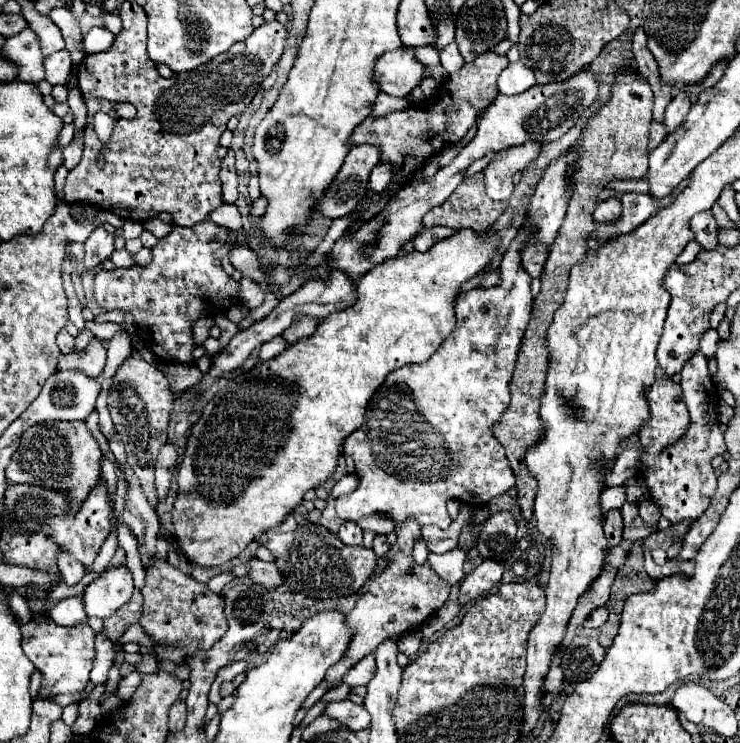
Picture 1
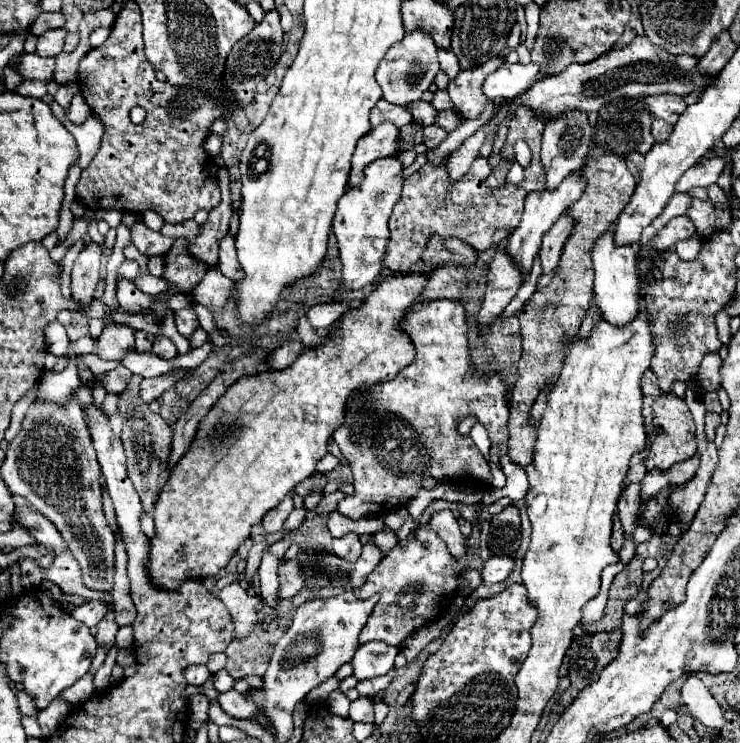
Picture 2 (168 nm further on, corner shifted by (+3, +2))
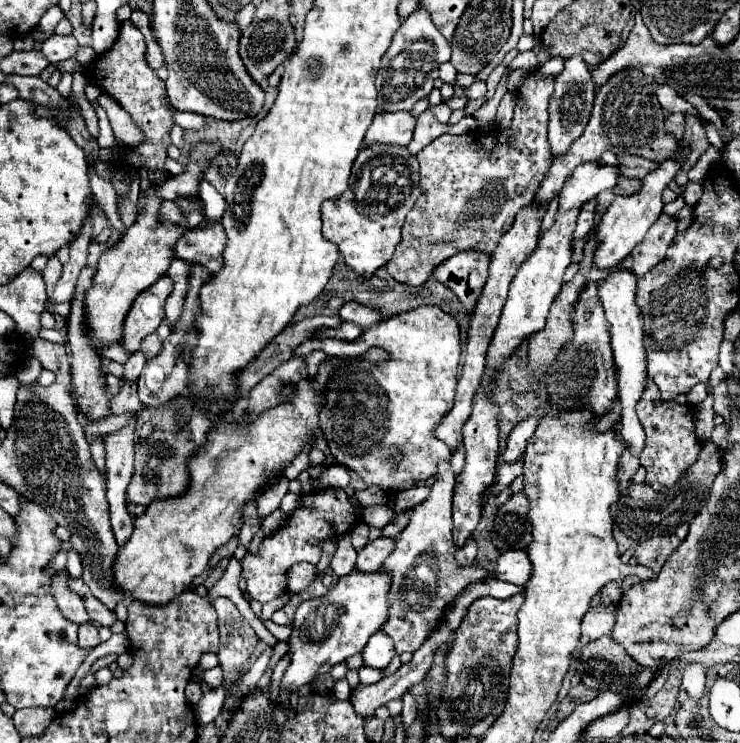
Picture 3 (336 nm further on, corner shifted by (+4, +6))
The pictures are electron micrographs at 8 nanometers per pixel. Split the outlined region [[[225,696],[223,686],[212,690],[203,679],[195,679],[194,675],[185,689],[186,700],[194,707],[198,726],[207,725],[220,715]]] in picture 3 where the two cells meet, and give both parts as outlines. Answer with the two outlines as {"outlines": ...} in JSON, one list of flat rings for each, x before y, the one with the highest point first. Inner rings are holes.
{"outlines":[[[194,675,191,681,198,682,202,690,202,699,194,706,193,713,196,716,198,726,207,725,207,723,213,722,220,715,226,696,225,689,221,686,212,690,203,679,195,679]],[[189,681,188,686,186,686,185,689,185,697,188,704,191,704,191,706,194,707,198,704,198,701,202,699,202,690,199,687,198,682]]]}

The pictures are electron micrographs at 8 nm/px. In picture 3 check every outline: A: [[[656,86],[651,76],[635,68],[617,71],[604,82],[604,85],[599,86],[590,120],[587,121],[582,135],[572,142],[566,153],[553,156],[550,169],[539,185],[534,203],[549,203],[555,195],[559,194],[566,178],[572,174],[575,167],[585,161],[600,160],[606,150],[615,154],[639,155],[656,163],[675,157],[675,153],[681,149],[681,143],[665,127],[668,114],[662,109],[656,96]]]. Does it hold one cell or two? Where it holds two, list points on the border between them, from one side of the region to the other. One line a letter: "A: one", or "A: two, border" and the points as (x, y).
A: one

